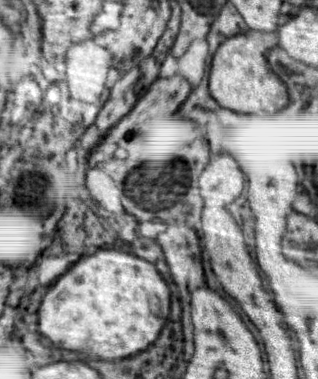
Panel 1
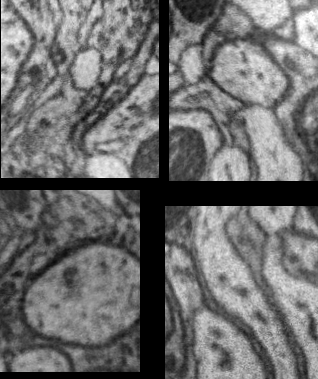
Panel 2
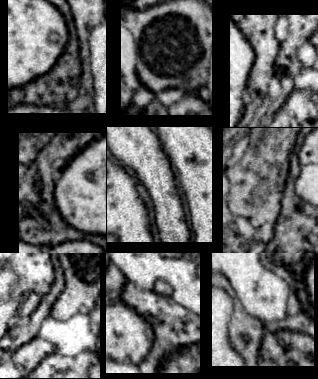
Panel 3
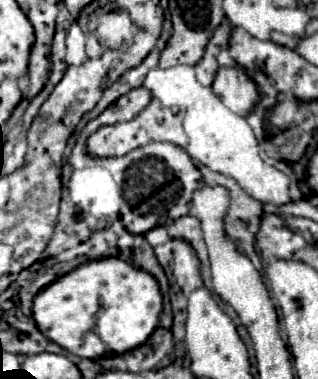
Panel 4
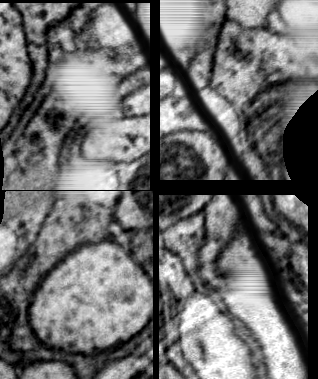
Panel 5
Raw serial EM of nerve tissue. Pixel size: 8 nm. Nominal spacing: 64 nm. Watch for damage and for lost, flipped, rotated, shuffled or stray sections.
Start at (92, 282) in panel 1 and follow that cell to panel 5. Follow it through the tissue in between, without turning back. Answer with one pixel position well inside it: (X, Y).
(97, 297)

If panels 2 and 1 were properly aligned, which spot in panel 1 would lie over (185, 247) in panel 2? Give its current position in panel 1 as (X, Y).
(188, 226)

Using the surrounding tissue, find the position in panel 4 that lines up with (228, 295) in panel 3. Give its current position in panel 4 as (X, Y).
(228, 182)

